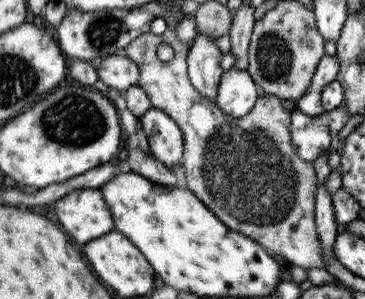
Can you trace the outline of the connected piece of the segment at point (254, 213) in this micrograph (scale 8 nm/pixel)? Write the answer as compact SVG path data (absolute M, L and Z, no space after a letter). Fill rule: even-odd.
M167 26L166 30L161 33L160 35L155 35L152 34L150 31L149 32L145 32L142 33L141 35L138 35L137 37L134 37L131 41L129 41L129 43L127 43L127 45L124 47L124 51L125 51L125 55L127 56L127 59L130 59L131 61L133 61L133 63L135 63L135 65L137 66L138 72L139 72L139 79L137 79L137 83L136 85L139 86L142 90L143 93L145 93L145 95L147 96L147 99L150 101L150 104L152 105L153 108L157 108L158 110L163 111L163 113L166 113L176 124L177 127L181 130L182 133L182 158L180 159L180 161L182 162L182 166L184 169L184 176L185 176L185 181L187 184L187 189L189 191L191 191L191 193L193 193L193 195L195 197L197 197L197 199L207 208L209 209L209 211L211 211L211 213L217 218L219 219L219 221L221 223L225 224L225 227L228 227L229 229L236 231L237 233L240 233L241 235L244 235L245 237L248 237L249 239L252 239L255 243L258 243L259 247L262 247L267 253L279 258L280 260L282 260L282 262L285 265L298 265L299 267L302 267L303 270L305 270L305 268L311 268L311 267L318 267L318 268L322 268L324 266L324 261L322 261L322 253L323 252L330 252L331 255L334 257L334 254L332 253L332 248L329 250L323 250L320 248L320 243L318 240L318 235L315 229L315 224L314 224L314 195L315 195L315 191L316 191L316 173L313 169L312 163L309 161L303 161L303 159L301 159L294 151L293 148L291 147L290 144L290 137L289 137L289 118L290 118L290 112L287 111L283 106L282 106L282 102L280 101L280 99L278 97L275 97L274 95L271 94L266 94L264 96L262 96L261 98L258 98L255 100L254 106L251 108L251 111L249 111L249 113L245 114L243 117L230 117L230 115L225 115L219 107L217 107L215 105L215 102L213 100L209 100L206 97L203 97L201 94L198 93L198 91L189 83L189 79L187 76L187 72L186 72L186 55L188 52L188 45L185 43L181 43L177 38L176 35L174 35L174 31L171 30L171 26ZM161 43L165 43L165 45L169 45L169 47L171 47L171 49L173 49L173 59L171 59L170 61L160 61L157 58L157 55L155 54L155 51L157 51L157 47L159 47L159 45L161 45Z

